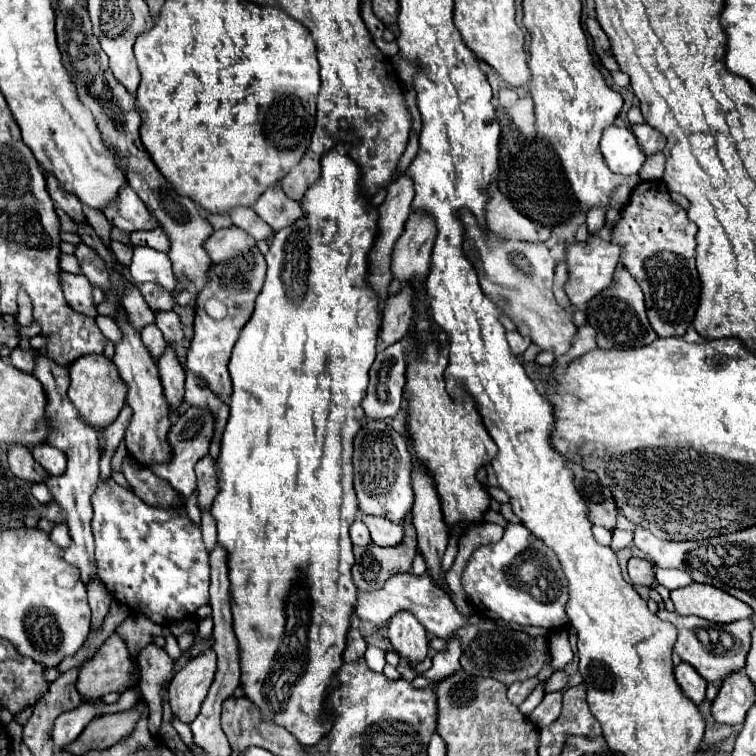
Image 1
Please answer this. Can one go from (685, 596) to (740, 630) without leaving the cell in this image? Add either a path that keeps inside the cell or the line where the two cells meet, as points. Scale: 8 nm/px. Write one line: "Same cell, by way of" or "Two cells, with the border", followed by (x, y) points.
Two cells, with the border (675, 612), (683, 616), (698, 616), (702, 619), (707, 619), (708, 621), (713, 621), (714, 623), (721, 624), (733, 623), (737, 620), (751, 619)

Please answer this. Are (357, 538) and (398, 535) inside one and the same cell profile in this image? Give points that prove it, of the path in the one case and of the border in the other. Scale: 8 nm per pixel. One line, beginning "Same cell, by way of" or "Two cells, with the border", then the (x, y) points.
Two cells, with the border (360, 515), (362, 521), (364, 521), (364, 523), (368, 526), (368, 529), (370, 530), (370, 535), (372, 536), (373, 544)

